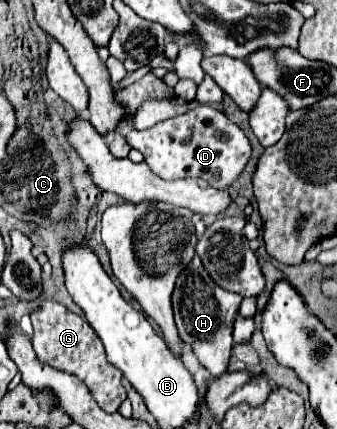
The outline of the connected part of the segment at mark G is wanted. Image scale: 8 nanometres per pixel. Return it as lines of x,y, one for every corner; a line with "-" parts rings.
52,299
42,301
30,313
30,317
32,317
32,327
34,327
32,343
34,343
34,351
38,359
46,361
50,367
56,367
60,371
72,373
78,379
82,379
92,391
92,397
98,401
100,409
104,409
106,413
118,411
118,407
126,399
126,389
122,387
122,373
112,363
108,363
104,345
100,343
100,337
94,333
90,323
84,317
68,311
64,305

